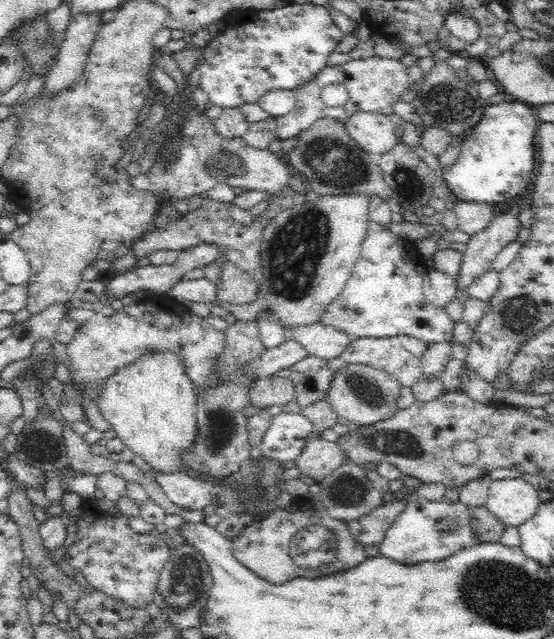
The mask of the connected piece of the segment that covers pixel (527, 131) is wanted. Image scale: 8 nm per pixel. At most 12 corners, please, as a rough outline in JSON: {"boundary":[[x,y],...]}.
{"boundary":[[486,106],[442,179],[493,206],[537,169],[533,107]]}

